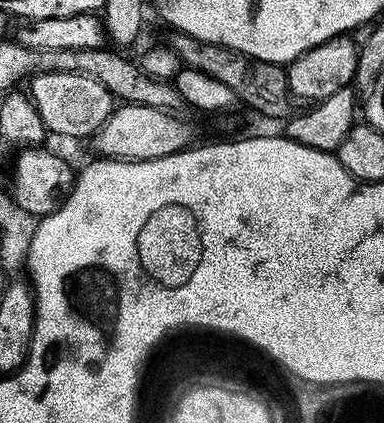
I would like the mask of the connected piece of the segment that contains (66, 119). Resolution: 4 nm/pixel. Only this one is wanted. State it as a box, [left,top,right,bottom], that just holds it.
[29,71,115,140]

